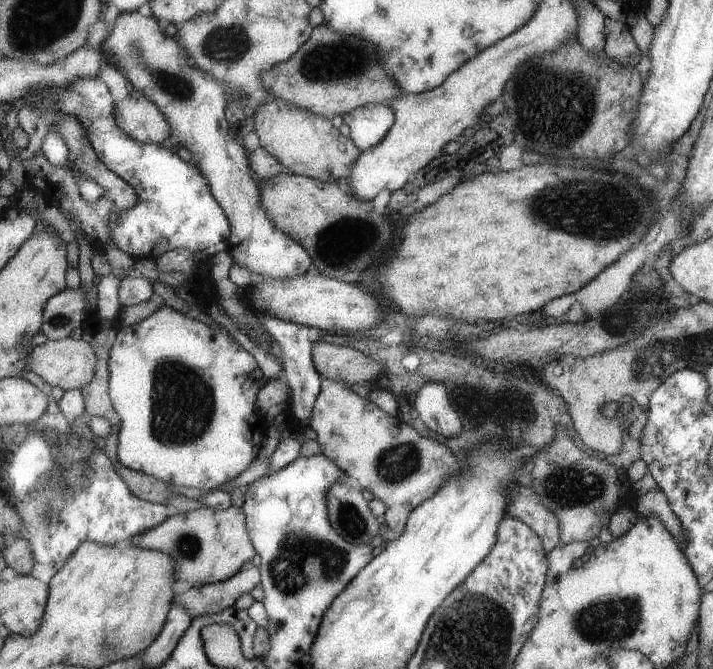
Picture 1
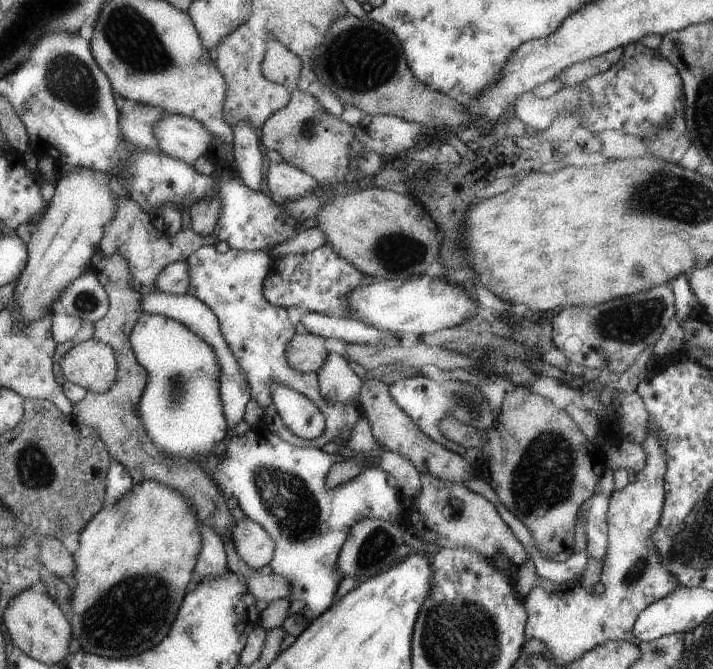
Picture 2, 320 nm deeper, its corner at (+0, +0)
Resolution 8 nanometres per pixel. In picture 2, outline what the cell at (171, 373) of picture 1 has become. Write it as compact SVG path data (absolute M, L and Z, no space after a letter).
M143 314L131 332L131 344L148 371L148 384L139 402L139 418L147 436L167 456L202 465L228 430L221 400L221 366L213 346L183 322L163 314Z

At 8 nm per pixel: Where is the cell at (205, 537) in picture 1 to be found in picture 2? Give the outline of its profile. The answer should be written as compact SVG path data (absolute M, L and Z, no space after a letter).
M239 520L231 530L238 557L253 570L270 565L275 555L275 542L269 532L256 521Z

